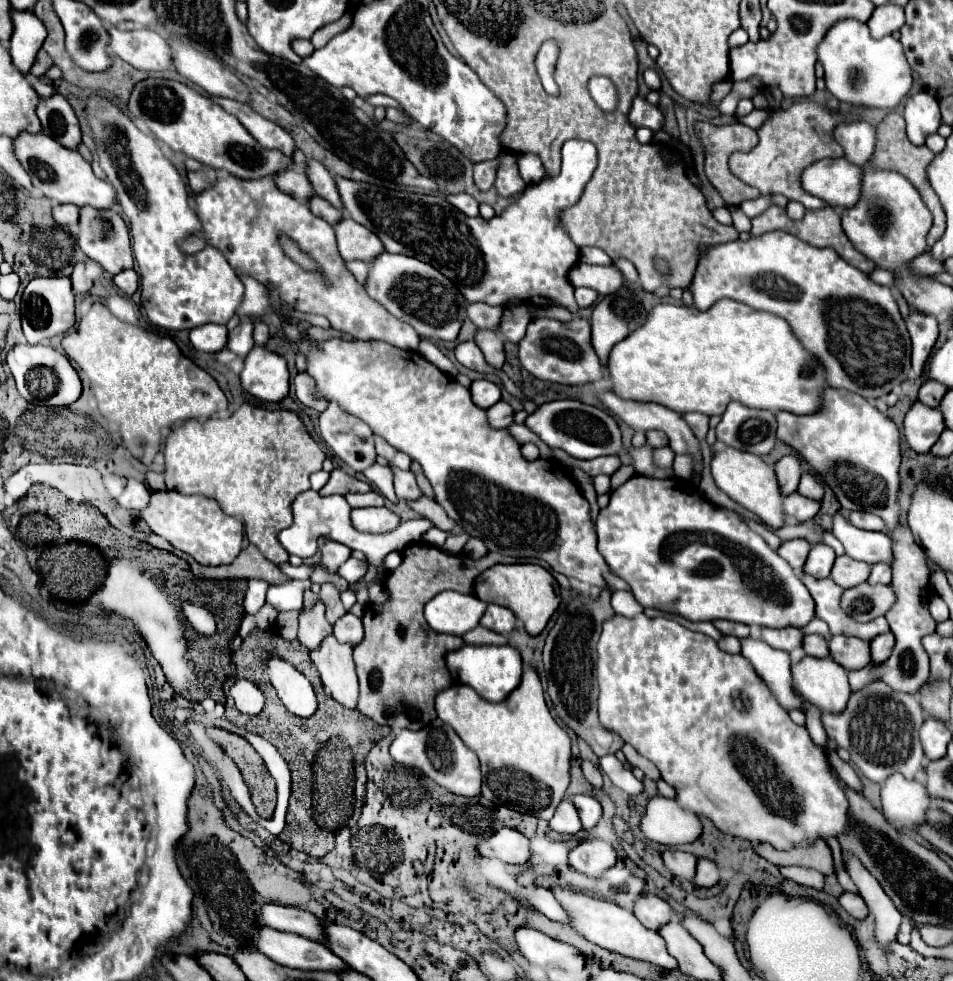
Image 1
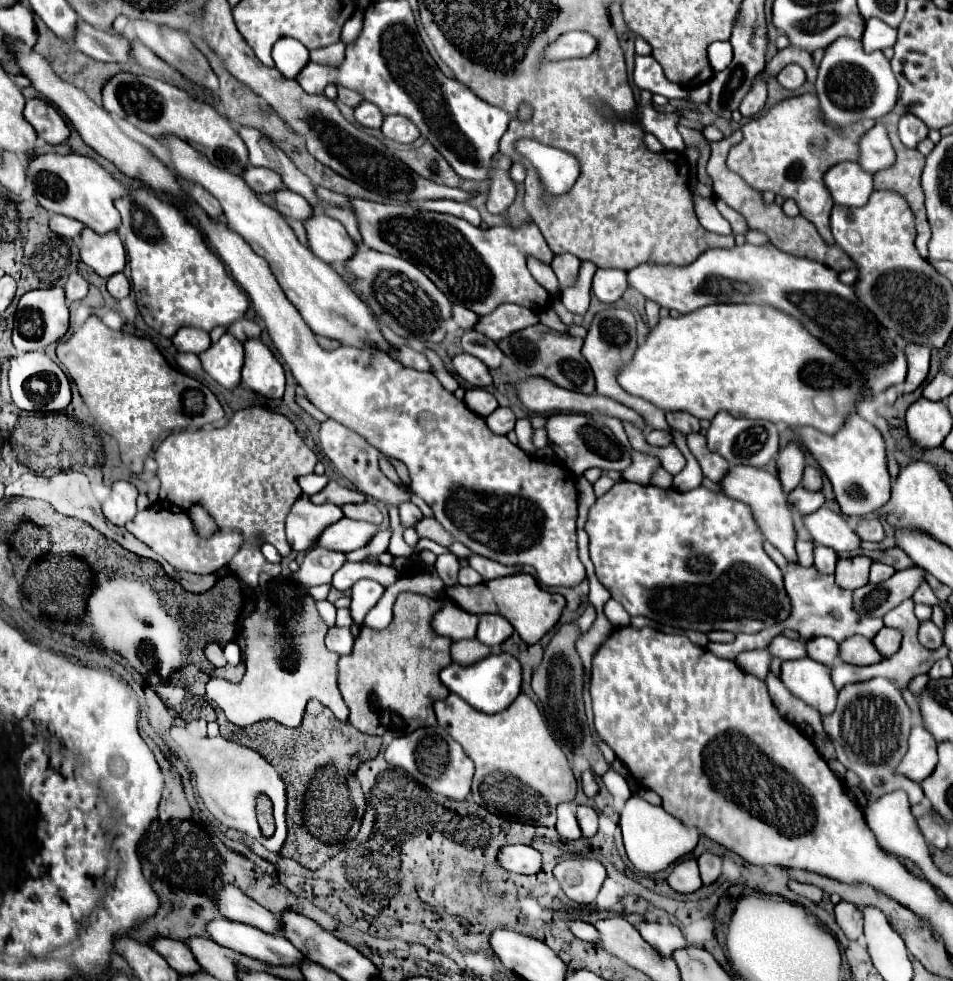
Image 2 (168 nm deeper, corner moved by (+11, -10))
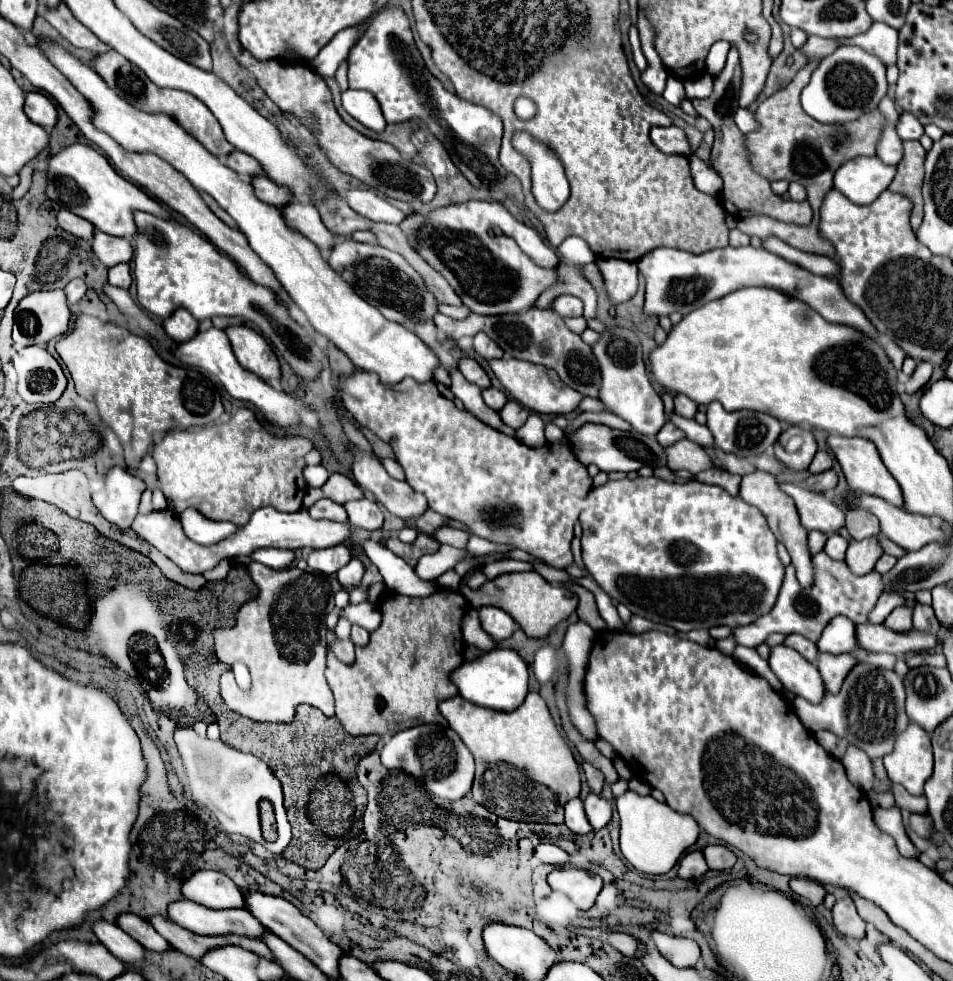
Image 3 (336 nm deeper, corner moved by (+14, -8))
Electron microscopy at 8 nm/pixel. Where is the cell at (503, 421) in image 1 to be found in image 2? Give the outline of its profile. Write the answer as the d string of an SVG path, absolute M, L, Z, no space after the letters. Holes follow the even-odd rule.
M499 406L495 412L491 412L487 418L485 418L489 430L493 434L507 434L513 430L515 426L515 414L509 410L509 408L503 408Z

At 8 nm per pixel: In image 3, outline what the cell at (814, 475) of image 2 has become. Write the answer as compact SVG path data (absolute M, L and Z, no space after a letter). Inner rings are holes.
M818 450L808 470L812 474L818 474L818 472L824 472L824 470L830 470L832 466L834 466L834 456L828 450Z

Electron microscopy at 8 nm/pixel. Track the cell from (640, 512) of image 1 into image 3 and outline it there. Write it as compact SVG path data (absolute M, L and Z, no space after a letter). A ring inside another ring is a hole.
M650 476L650 478L624 478L624 480L608 480L604 486L592 488L586 498L580 500L580 514L578 522L582 527L582 558L588 568L588 572L594 576L594 580L608 592L610 598L618 600L624 604L632 614L644 616L648 620L668 624L678 632L690 632L696 628L712 628L712 626L722 626L728 624L730 628L738 628L744 624L750 624L754 618L770 612L770 608L776 604L782 580L784 580L784 566L778 558L776 550L776 538L770 532L766 518L758 508L746 504L738 496L730 496L724 488L702 484L698 480L692 482L666 482L662 478Z

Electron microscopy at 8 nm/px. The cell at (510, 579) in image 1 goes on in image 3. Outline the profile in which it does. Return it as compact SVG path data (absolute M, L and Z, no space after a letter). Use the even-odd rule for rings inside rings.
M510 572L510 574L500 574L498 578L486 582L480 590L470 590L462 588L460 590L466 600L474 606L496 606L506 610L530 638L546 638L550 630L564 622L578 606L578 596L576 592L564 588L564 586L552 586L546 582L538 572Z

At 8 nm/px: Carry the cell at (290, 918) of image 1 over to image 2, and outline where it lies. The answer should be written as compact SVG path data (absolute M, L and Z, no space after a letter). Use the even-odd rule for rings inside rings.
M223 886L217 892L215 902L217 902L221 914L233 922L255 926L267 934L281 934L283 932L283 926L281 926L283 922L277 914L265 910L263 906L259 906L255 900L247 898L235 886Z

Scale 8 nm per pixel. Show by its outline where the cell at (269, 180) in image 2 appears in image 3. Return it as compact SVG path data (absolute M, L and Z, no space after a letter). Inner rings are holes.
M238 150L230 152L224 158L224 164L244 178L250 178L250 176L256 176L256 174L262 172L262 168L258 168L258 162L252 156L246 156L244 152L238 152Z

